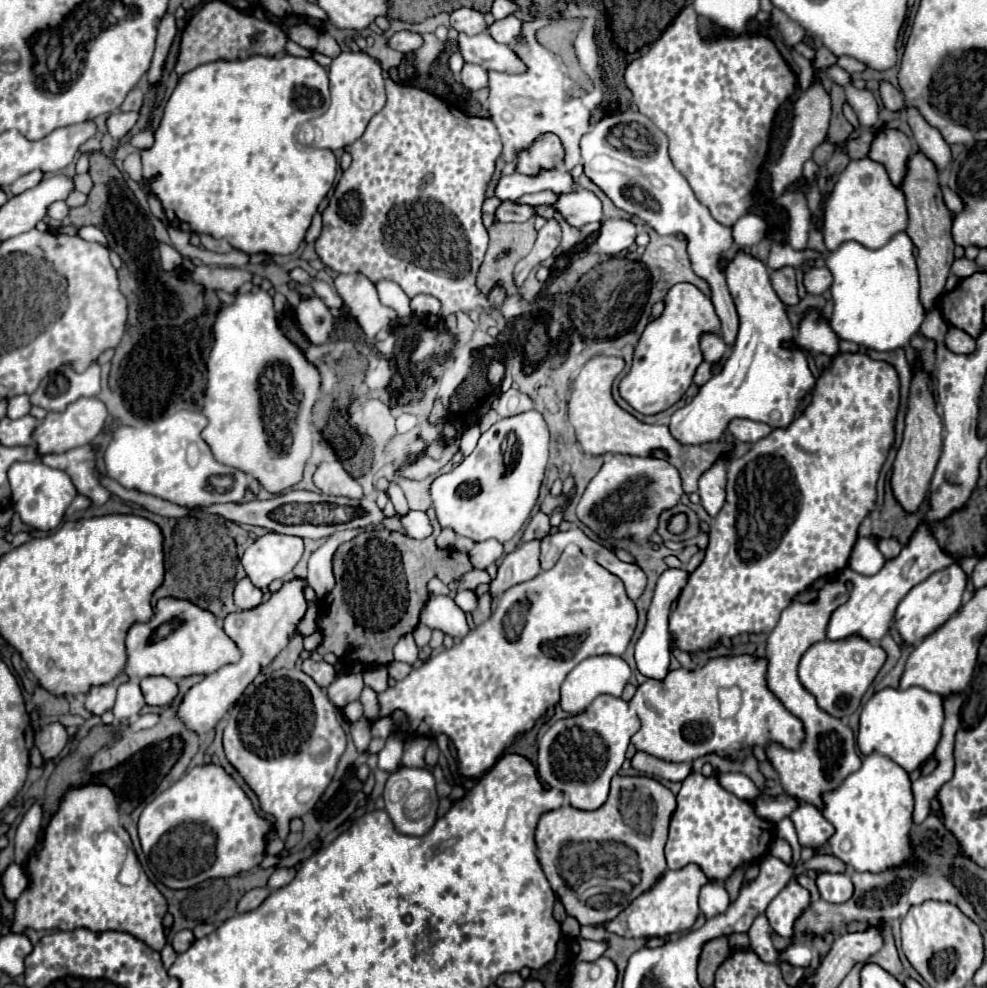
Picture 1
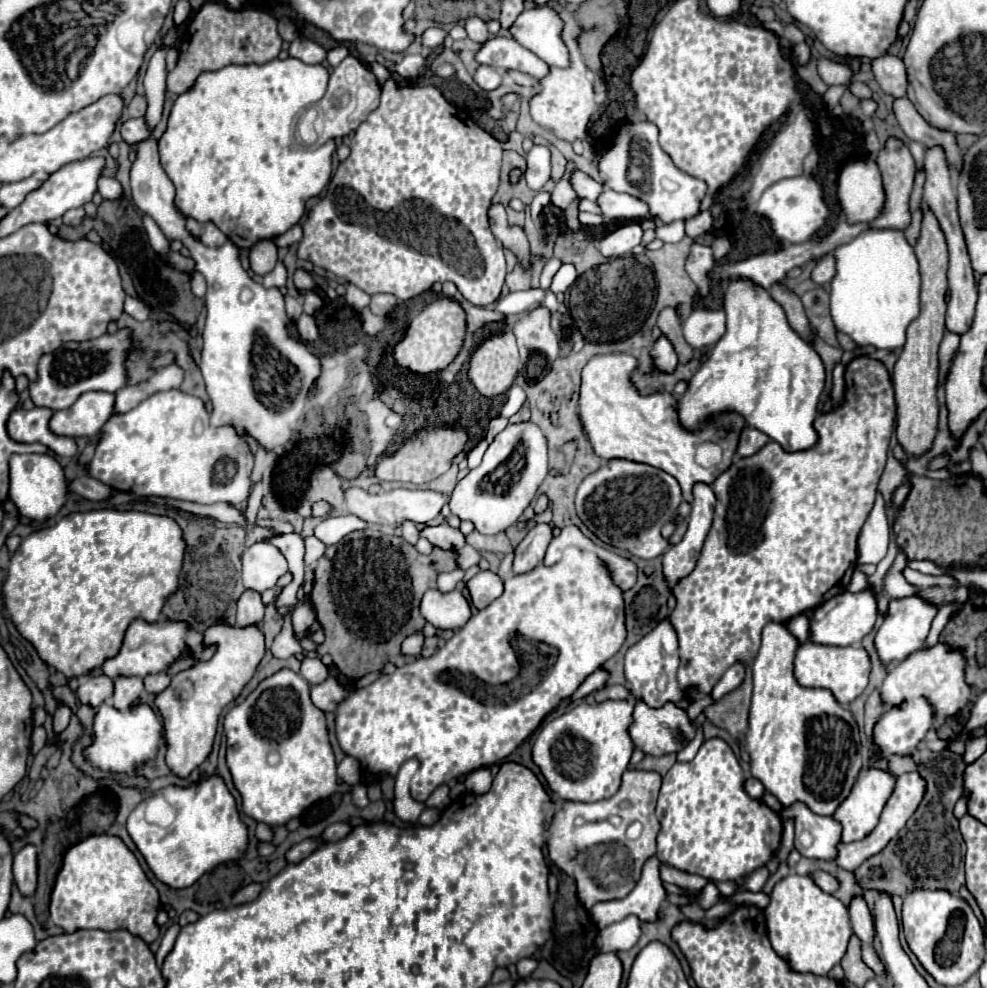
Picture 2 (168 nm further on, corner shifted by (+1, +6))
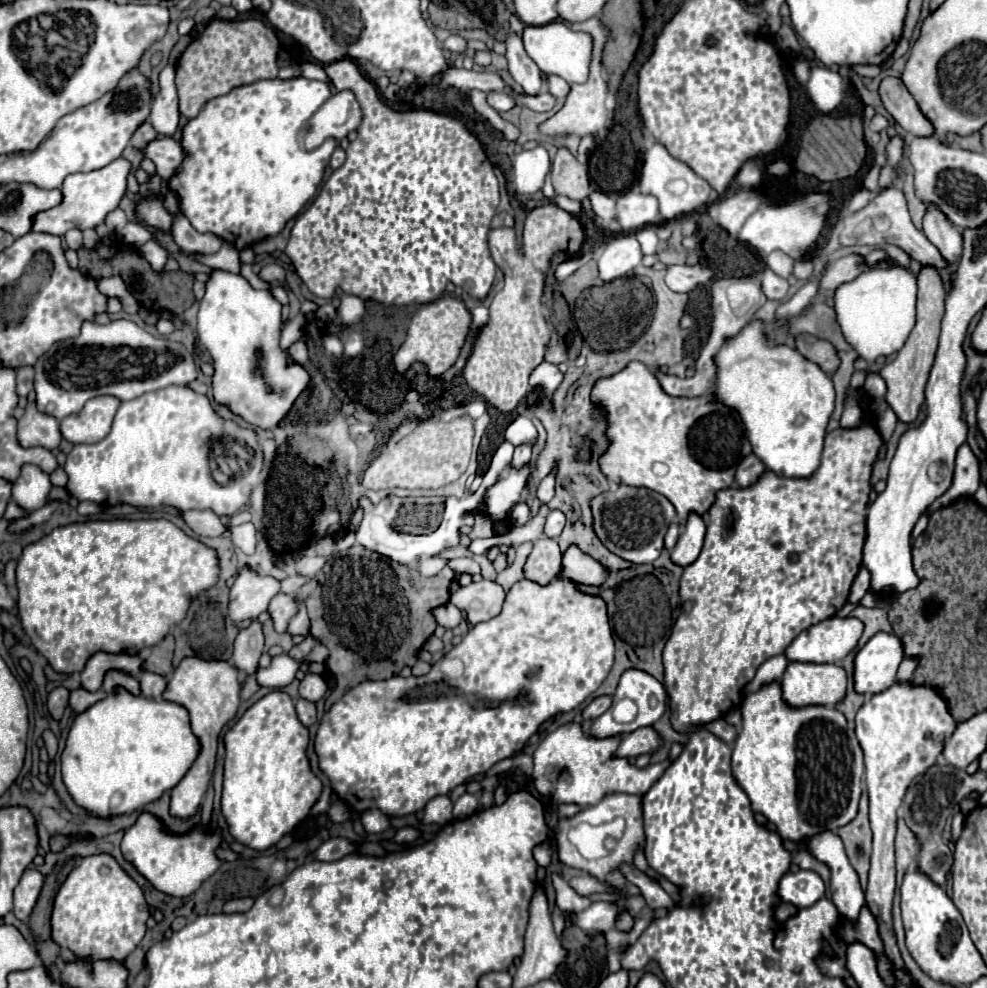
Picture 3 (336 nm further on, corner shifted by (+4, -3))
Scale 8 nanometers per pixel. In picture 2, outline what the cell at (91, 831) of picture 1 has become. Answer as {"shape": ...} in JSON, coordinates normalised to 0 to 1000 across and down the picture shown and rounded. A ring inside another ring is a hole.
{"shape":[[[88,846],[66,860],[50,915],[50,931],[56,937],[64,939],[66,943],[76,943],[80,939],[125,939],[153,955],[161,947],[159,919],[159,899],[151,893],[137,864],[121,846]]]}

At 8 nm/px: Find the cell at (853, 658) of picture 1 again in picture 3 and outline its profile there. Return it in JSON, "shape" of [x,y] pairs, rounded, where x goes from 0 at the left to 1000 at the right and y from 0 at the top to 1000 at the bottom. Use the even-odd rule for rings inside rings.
{"shape":[[[800,671],[790,687],[792,707],[800,716],[845,716],[857,701],[857,679],[851,673]]]}

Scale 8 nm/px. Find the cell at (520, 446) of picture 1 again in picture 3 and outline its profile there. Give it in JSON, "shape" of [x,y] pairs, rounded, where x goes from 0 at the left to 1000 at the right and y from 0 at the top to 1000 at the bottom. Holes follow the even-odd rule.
{"shape":[[[531,473],[529,477],[517,475],[513,485],[505,485],[494,497],[492,497],[492,519],[507,527],[517,519],[517,513],[525,507],[529,493],[535,489],[537,473]]]}

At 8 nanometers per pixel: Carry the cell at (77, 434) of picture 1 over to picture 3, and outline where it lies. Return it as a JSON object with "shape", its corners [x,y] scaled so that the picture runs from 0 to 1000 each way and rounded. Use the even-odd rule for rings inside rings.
{"shape":[[[103,400],[91,404],[79,420],[61,426],[63,442],[71,448],[99,448],[113,432],[113,424],[122,412],[120,402]]]}

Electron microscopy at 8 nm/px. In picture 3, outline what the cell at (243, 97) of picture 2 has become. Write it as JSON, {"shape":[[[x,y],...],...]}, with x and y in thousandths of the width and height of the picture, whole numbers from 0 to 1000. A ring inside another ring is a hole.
{"shape":[[[302,78],[302,80],[294,80],[294,82],[284,82],[284,80],[261,82],[261,84],[255,84],[255,86],[249,86],[249,88],[241,88],[237,92],[233,92],[233,96],[227,96],[225,100],[215,100],[213,104],[209,104],[209,108],[203,112],[203,116],[199,120],[193,120],[190,127],[186,129],[186,133],[184,133],[184,149],[188,149],[188,165],[184,165],[184,169],[180,169],[180,177],[176,177],[176,181],[170,183],[172,191],[180,195],[180,199],[182,199],[182,214],[193,222],[195,230],[201,236],[209,236],[211,234],[211,236],[217,236],[217,238],[225,240],[227,244],[235,246],[241,254],[245,254],[249,250],[255,250],[259,244],[263,244],[267,240],[284,236],[288,232],[288,228],[296,220],[300,220],[308,212],[308,207],[318,199],[318,193],[322,193],[322,187],[326,185],[328,171],[330,171],[330,167],[334,163],[334,157],[340,151],[340,143],[328,143],[318,153],[310,153],[308,151],[308,131],[310,131],[310,124],[334,100],[334,96],[336,96],[336,92],[334,92],[334,88],[330,84],[314,82],[310,78]]]}

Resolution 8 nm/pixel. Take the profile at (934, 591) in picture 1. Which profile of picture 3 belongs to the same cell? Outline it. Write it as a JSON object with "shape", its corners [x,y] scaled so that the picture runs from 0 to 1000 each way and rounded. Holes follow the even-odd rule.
{"shape":[[[888,641],[865,665],[865,699],[886,703],[908,691],[908,679],[914,663],[914,651],[908,643]]]}

